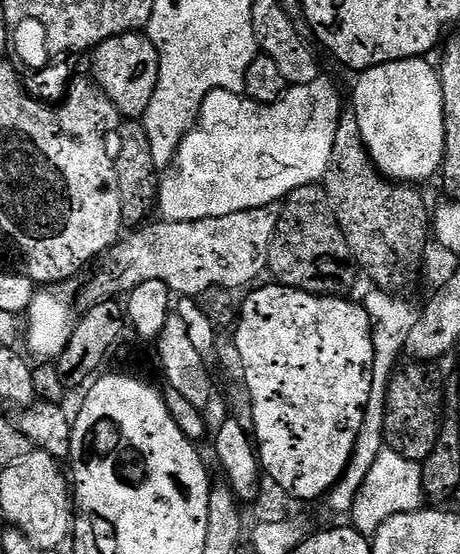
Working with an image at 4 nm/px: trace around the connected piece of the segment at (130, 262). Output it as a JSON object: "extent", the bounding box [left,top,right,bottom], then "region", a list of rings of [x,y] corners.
{"extent":[83,204,281,305],"region":[[[271,204],[268,208],[241,210],[237,214],[225,214],[225,218],[205,218],[197,222],[158,222],[152,228],[143,228],[132,236],[124,235],[119,243],[111,249],[107,268],[111,272],[99,272],[87,284],[83,296],[88,305],[100,304],[106,300],[114,300],[124,294],[130,294],[141,282],[160,280],[170,288],[172,293],[180,297],[198,298],[210,288],[246,289],[254,285],[259,275],[264,275],[269,254],[269,242],[275,233],[281,208],[279,204]]]}

